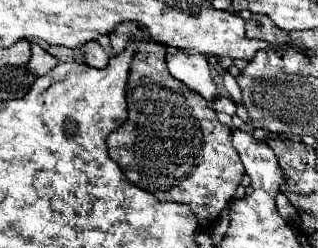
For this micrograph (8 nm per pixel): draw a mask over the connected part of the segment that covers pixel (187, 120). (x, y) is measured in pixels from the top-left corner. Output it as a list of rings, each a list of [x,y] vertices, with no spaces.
[[[132,21],[123,22],[109,35],[111,46],[115,53],[123,53],[129,40],[139,41],[135,45],[135,57],[129,69],[127,79],[127,121],[109,133],[107,137],[107,149],[109,157],[119,163],[127,179],[137,185],[139,189],[145,189],[153,193],[159,201],[175,201],[185,203],[193,209],[199,227],[209,229],[217,223],[219,213],[223,207],[233,199],[237,187],[243,179],[243,163],[239,161],[237,149],[231,145],[231,129],[219,123],[217,113],[207,107],[205,99],[199,93],[193,93],[189,87],[181,85],[181,81],[173,79],[167,71],[167,47],[155,41],[148,41],[148,30],[144,25]]]

